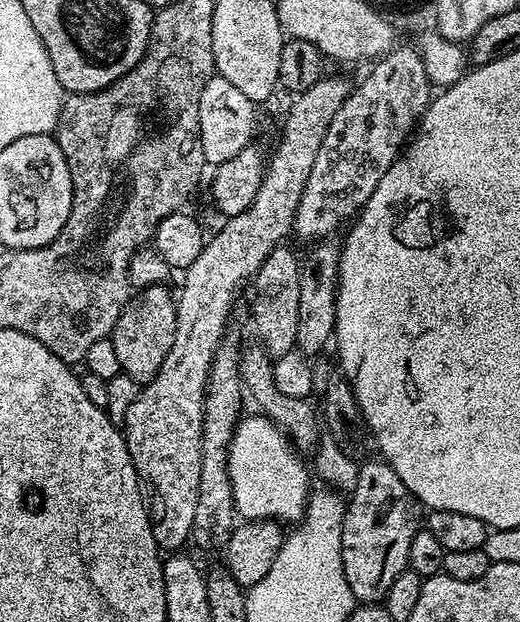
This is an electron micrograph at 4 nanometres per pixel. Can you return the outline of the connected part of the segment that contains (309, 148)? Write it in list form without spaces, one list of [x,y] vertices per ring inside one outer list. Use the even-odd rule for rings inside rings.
[[[343,76],[336,77],[321,77],[317,80],[317,84],[313,84],[313,88],[305,88],[305,92],[294,95],[290,99],[291,107],[287,110],[287,119],[283,122],[283,135],[279,138],[279,147],[275,150],[275,155],[270,155],[269,161],[265,166],[265,173],[263,176],[263,183],[261,188],[257,188],[257,196],[253,200],[253,204],[249,204],[249,208],[245,208],[245,212],[241,212],[237,216],[227,218],[224,221],[224,226],[216,232],[215,235],[208,237],[204,241],[201,248],[201,256],[197,256],[197,260],[193,260],[193,264],[189,264],[189,268],[182,271],[181,278],[183,278],[183,287],[177,290],[177,301],[175,303],[175,311],[177,312],[177,332],[173,336],[173,348],[169,348],[169,356],[165,356],[165,364],[161,364],[161,368],[157,372],[157,376],[153,376],[151,382],[146,383],[140,389],[137,400],[133,400],[129,412],[125,416],[122,425],[125,427],[125,437],[127,440],[127,447],[129,448],[129,456],[135,465],[135,471],[139,477],[142,489],[145,491],[145,501],[147,504],[147,515],[151,521],[153,528],[153,540],[157,540],[160,551],[163,552],[179,552],[184,549],[183,545],[188,545],[191,537],[191,529],[193,528],[193,516],[197,509],[197,496],[201,488],[201,432],[203,431],[203,405],[205,404],[205,396],[207,395],[207,381],[209,380],[209,372],[213,364],[213,356],[217,352],[217,348],[225,341],[225,334],[223,329],[227,326],[227,316],[231,312],[231,305],[235,302],[235,297],[239,294],[239,289],[243,285],[248,285],[249,279],[257,273],[261,268],[261,264],[265,264],[265,260],[269,256],[269,252],[276,250],[278,246],[284,241],[286,234],[290,235],[295,229],[295,217],[297,216],[297,208],[301,204],[301,192],[305,192],[305,184],[309,180],[309,172],[313,172],[313,160],[317,160],[317,148],[321,148],[321,140],[325,140],[325,132],[329,132],[329,124],[333,124],[333,116],[337,116],[337,108],[341,108],[341,104],[345,104],[345,100],[351,95],[353,89],[352,83],[347,83]]]

